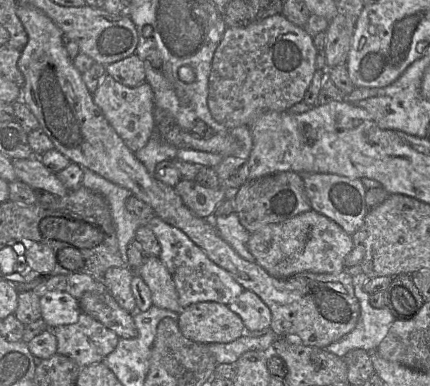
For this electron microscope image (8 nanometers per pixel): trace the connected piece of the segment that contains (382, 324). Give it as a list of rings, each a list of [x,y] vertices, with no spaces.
[[[360,265],[345,270],[353,277],[354,294],[359,301],[360,316],[351,332],[325,348],[342,359],[354,349],[363,349],[368,353],[376,351],[390,326],[396,320],[386,306],[383,308],[371,306],[370,294],[363,289],[365,278]]]

